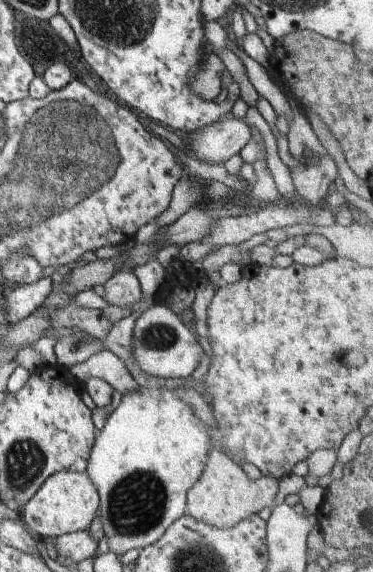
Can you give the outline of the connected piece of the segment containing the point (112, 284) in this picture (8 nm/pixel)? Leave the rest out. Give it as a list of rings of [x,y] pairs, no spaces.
[[[120,270],[104,284],[105,296],[111,305],[124,308],[138,302],[142,298],[141,284],[133,270]]]

